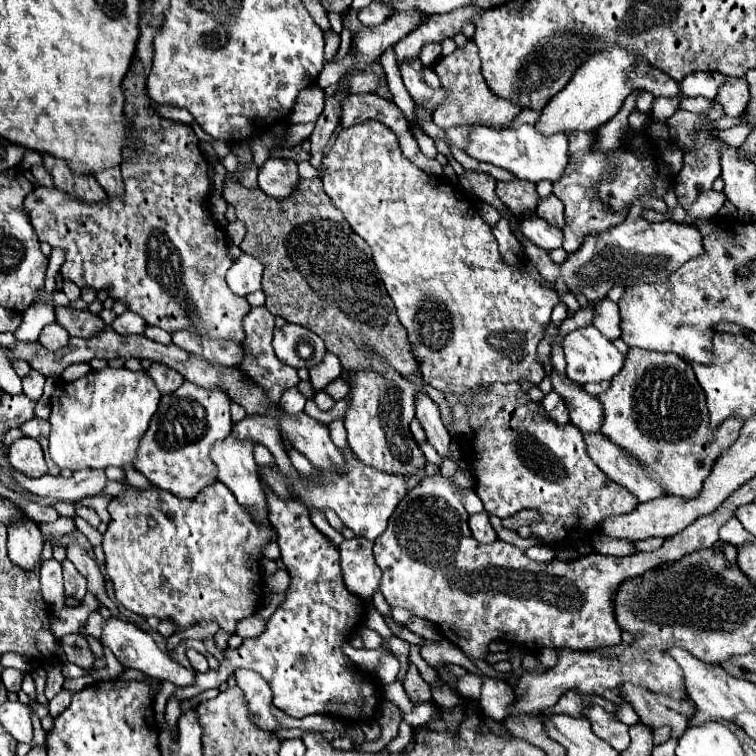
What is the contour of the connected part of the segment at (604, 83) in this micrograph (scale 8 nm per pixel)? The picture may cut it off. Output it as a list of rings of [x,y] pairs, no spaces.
[[[613,47],[611,51],[603,51],[593,55],[567,83],[567,87],[557,93],[541,111],[535,129],[543,133],[543,137],[551,133],[577,133],[577,131],[593,131],[605,125],[609,119],[617,115],[625,97],[635,91],[643,89],[657,97],[679,97],[681,87],[673,81],[667,73],[643,63],[635,53],[629,53],[623,47]]]

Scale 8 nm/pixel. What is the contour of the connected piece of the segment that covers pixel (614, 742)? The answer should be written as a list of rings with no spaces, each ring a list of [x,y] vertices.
[[[591,705],[583,709],[583,715],[589,719],[593,731],[597,737],[607,741],[611,747],[615,747],[619,753],[629,747],[631,738],[629,735],[629,726],[621,721],[617,721],[613,715],[609,715],[603,707]]]

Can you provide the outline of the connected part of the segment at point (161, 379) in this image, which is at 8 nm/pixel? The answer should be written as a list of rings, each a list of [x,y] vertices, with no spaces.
[[[153,363],[153,365],[149,367],[147,375],[155,381],[157,389],[159,389],[163,395],[173,393],[173,391],[179,389],[181,383],[183,383],[183,377],[181,377],[179,373],[175,373],[173,369],[167,369],[165,365],[157,365],[157,363]]]

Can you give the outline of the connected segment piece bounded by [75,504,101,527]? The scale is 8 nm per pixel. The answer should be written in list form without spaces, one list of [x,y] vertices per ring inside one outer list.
[[[77,504],[75,506],[75,512],[77,516],[85,519],[93,527],[98,527],[101,520],[94,509]]]

